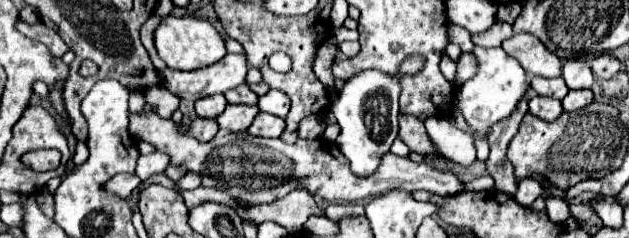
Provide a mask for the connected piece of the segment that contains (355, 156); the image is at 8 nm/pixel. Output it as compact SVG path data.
M363 71L351 77L341 89L339 101L331 103L331 113L341 125L341 133L335 143L349 159L351 173L357 177L371 177L399 135L399 91L399 75L391 77L379 71Z

